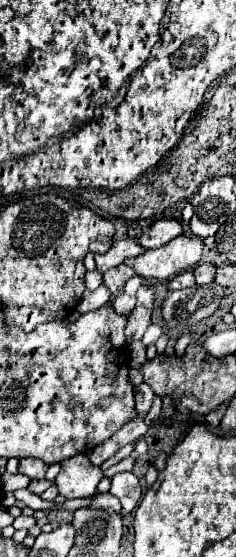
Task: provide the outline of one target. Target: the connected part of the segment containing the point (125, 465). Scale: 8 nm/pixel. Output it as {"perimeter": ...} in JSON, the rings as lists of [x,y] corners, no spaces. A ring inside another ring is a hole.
{"perimeter":[[[126,457],[126,459],[122,459],[120,463],[116,463],[114,467],[110,467],[108,471],[104,471],[104,477],[112,477],[112,475],[116,475],[116,473],[120,473],[120,471],[132,471],[132,465],[134,465],[134,461],[136,461],[136,457]]]}

